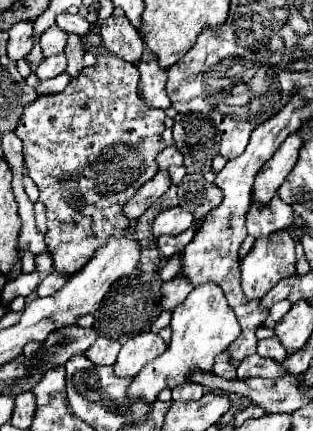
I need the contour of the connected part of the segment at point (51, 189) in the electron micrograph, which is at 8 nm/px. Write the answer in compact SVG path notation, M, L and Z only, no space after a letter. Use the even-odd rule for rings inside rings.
M104 44L98 48L100 56L96 56L94 66L82 68L82 72L74 76L62 92L38 96L34 102L24 106L16 126L16 136L24 144L24 166L40 190L38 202L46 206L46 246L52 254L54 270L64 276L82 268L88 256L92 256L108 236L120 236L120 232L128 228L130 222L122 214L122 204L158 172L154 158L164 148L160 134L164 132L166 114L164 110L148 108L140 100L138 68L108 52Z

